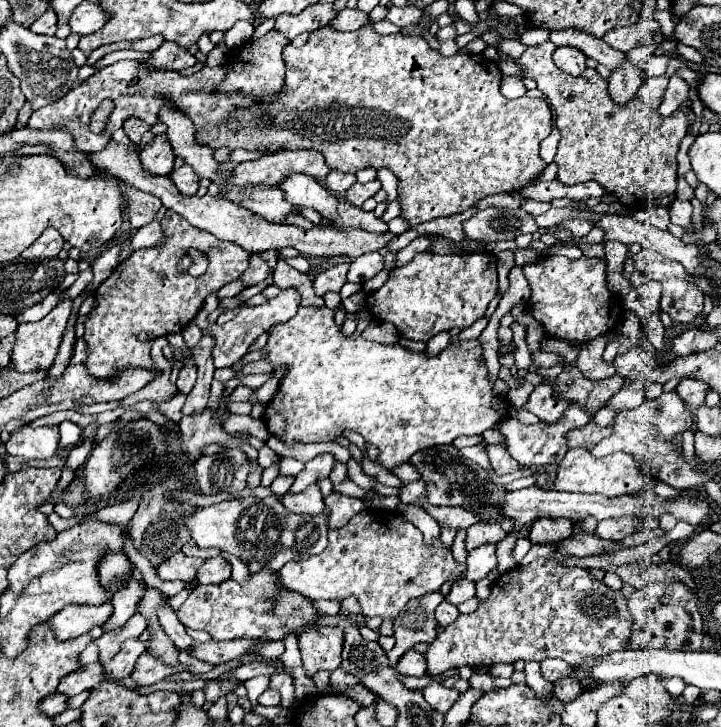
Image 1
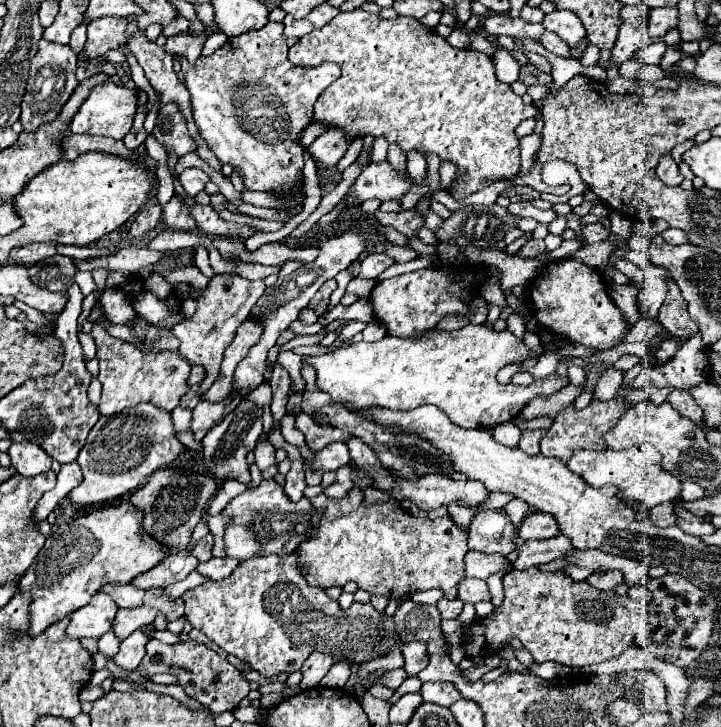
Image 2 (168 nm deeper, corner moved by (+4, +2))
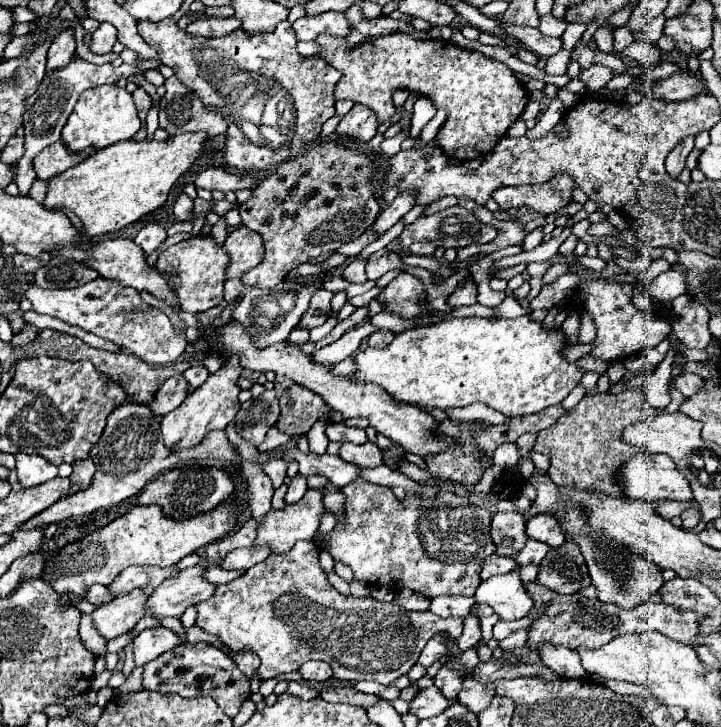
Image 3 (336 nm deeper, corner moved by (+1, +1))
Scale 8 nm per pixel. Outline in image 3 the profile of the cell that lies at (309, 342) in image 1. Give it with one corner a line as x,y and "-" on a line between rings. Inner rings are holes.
471,316
471,318
451,318
451,320
441,320
433,326
421,326
421,328
411,328
411,330
405,330
401,334
395,334
393,342
385,348
363,348
355,354
353,362
355,362
355,372
349,374
347,378
351,382
371,382
371,384
377,384
381,386
393,400
397,402
405,402
405,404
417,404
417,406
423,406
423,408
439,408
439,410
449,410
449,408
463,408
463,406
469,406
473,402
481,402
481,404
487,404
491,406
493,410
501,412
503,416
507,418
517,418
517,416
525,416
525,414
537,414
541,410
545,410
547,406
553,406
553,404
561,404
563,398
579,384
581,380
581,372
575,368
575,364
569,364
563,356
561,356
561,350
565,346
565,336
559,332
559,330
543,330
539,322
533,322
529,316
521,316
521,318
515,318
515,320
507,320
507,318
477,318
477,316

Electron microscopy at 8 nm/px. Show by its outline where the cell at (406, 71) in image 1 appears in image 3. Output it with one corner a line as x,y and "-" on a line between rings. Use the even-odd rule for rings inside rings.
395,30
385,36
367,38
359,46
349,46
347,38
343,38
343,36
335,38
333,34
319,34
315,38
315,44
321,48
321,52
315,54
315,58
323,58
333,68
343,72
343,78
335,86
335,94
333,94
335,100
351,100
355,104
363,104
363,106
371,108
375,112
379,124
389,122
397,114
397,108
393,104
393,92
397,92
397,90
415,92
419,96
429,98
435,108
447,108
447,120
439,128
435,142
449,158
457,158
461,162
481,158
483,154
493,152
499,138
503,138
507,134
509,126
521,116
521,112
525,110
525,106
529,102
529,94
527,94
523,82
519,82
513,76
513,72
509,70
507,64
493,60
481,52
463,50
459,46
453,46
451,42
415,40
411,34

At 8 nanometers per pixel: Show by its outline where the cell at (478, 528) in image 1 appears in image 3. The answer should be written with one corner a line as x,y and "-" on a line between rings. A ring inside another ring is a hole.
497,512
491,522
491,538
497,546
497,556
515,558
527,542
525,518
519,512

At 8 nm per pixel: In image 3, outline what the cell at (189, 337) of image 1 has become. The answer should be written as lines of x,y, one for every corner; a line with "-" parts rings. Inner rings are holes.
97,278
71,290
45,290
33,282
13,282
9,288
13,294
27,298
35,312
49,314
67,324
93,332
95,336
111,340
137,358
143,358
147,364
173,364
189,344
185,332
177,332
167,314
145,304
135,288
119,286
119,282
109,282
109,278

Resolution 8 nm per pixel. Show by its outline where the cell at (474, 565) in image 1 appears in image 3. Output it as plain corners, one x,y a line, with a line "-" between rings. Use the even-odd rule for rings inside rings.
491,554
489,558
483,560
483,566
481,566
481,580
487,580
495,574
507,574
515,568
515,562
513,558
503,558
503,556
497,556
497,554

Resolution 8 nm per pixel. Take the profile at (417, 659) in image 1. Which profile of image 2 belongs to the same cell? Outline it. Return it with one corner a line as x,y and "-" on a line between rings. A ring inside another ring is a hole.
414,641
414,643
408,643
404,647
404,671
408,673
408,677
416,677
430,661
428,657
428,651
426,651
426,645
420,643
420,641

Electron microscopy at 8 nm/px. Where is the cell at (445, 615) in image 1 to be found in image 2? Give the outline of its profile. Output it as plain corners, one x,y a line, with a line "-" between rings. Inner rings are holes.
442,597
442,599
436,603
436,607
438,607
442,619
456,619
456,617
460,615
464,603
462,603
460,599
452,599
452,601
450,601
450,599
444,599
444,597

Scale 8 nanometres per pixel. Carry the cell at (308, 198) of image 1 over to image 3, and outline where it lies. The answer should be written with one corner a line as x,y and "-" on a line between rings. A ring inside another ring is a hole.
173,20
163,22
139,22
139,34
155,48
159,60
175,70
175,76
195,94
201,102
223,114
227,122
223,158
229,168
239,174
271,174
281,162
305,154
317,140
321,126
335,114
333,88
341,78
341,72
319,58
303,58
295,44
295,32
291,24
279,22
269,34
247,36
235,30
223,38
191,38
185,30
179,30

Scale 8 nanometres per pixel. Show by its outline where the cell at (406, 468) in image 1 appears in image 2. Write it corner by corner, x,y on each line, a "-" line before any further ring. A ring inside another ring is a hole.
300,413
296,415
296,427
304,433
304,439
306,439
306,445
312,449
312,451
318,451
318,449
324,449
326,445
334,443
334,441
346,441
350,435
340,431
340,429
334,429
334,427
320,427
312,421
312,417
308,417
306,413

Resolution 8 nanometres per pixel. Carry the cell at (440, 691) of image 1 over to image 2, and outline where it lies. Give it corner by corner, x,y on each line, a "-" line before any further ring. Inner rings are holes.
424,683
420,691
422,699
428,703
436,703
442,707
450,707
456,699
460,699
460,691
452,683

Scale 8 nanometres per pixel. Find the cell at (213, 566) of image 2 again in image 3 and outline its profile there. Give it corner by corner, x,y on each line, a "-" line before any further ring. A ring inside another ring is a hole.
239,548
239,550
233,550
229,552
223,562
219,564
221,568
225,570
247,570
251,568
253,564
265,560
269,554
267,550
251,550
251,548

